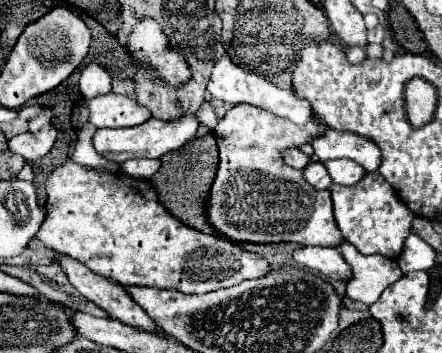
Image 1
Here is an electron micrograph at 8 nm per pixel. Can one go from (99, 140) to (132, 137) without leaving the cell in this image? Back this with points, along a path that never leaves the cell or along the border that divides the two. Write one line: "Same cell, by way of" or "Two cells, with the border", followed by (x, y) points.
Same cell, by way of (102, 136)

